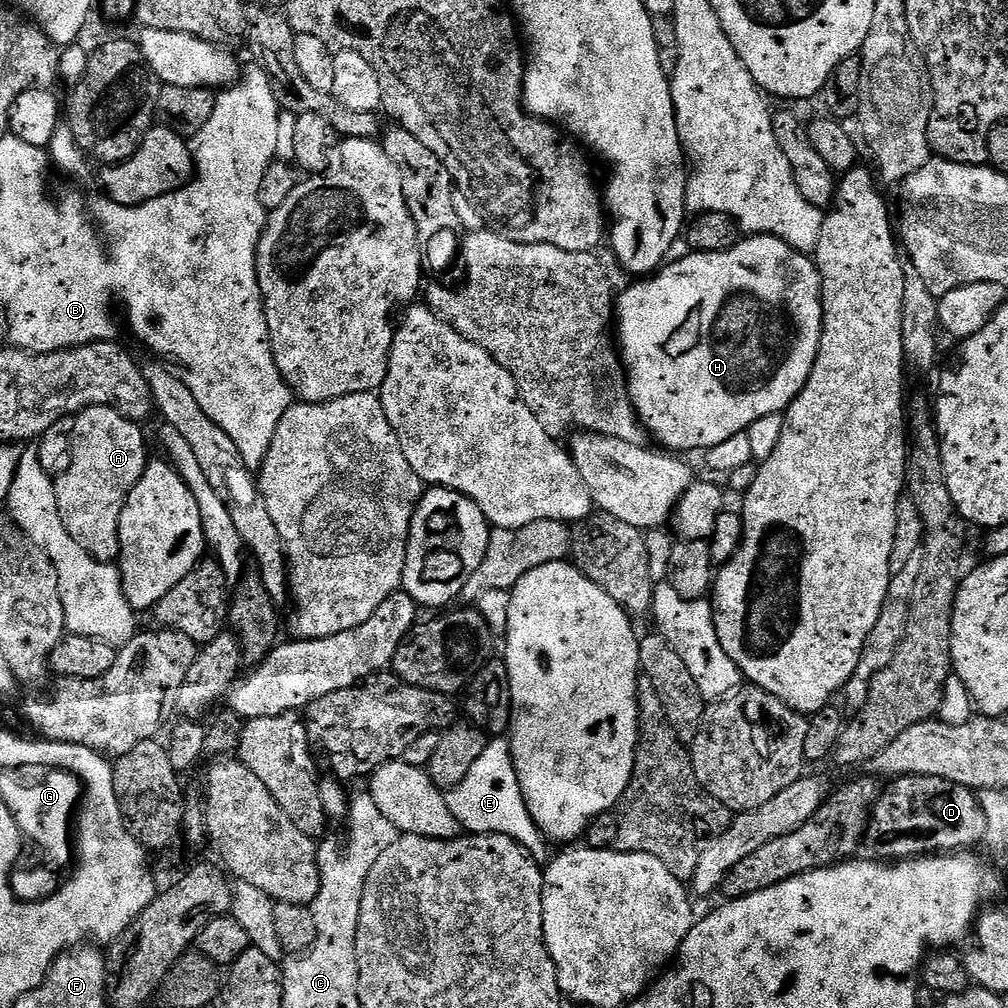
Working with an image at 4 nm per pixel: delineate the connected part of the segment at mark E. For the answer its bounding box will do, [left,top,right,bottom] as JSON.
[447,739,550,865]

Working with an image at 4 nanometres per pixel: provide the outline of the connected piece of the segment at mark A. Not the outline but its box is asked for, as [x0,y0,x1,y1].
[55,406,150,564]

